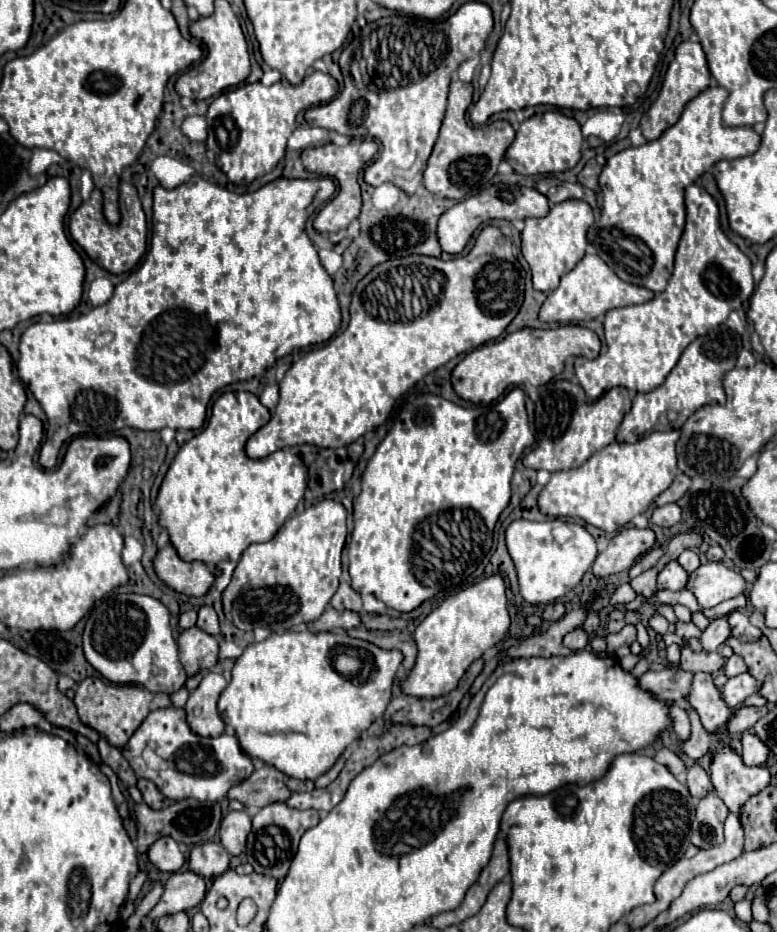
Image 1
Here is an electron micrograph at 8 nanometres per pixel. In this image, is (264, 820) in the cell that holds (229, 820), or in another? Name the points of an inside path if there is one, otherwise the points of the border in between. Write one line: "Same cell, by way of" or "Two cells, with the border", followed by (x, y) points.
Two cells, with the border (244, 856), (245, 847), (247, 844), (247, 837), (250, 835), (252, 829), (252, 814)

